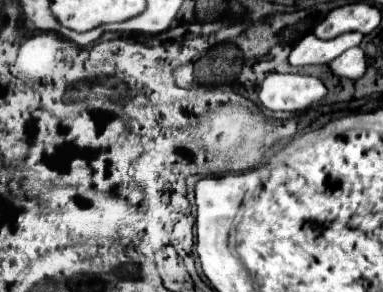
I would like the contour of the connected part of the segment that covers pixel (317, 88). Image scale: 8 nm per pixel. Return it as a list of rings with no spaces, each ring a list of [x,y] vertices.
[[[269,74],[259,90],[259,100],[269,110],[305,112],[317,100],[325,98],[327,88],[315,76],[305,74]]]

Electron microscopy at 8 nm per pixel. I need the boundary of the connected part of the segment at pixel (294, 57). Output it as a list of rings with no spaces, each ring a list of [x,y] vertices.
[[[345,32],[333,40],[321,40],[315,34],[307,34],[289,56],[291,66],[305,66],[305,64],[329,64],[333,58],[343,54],[345,50],[359,46],[363,40],[361,32]]]

